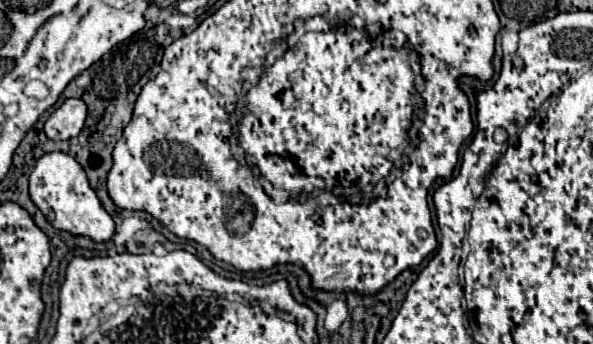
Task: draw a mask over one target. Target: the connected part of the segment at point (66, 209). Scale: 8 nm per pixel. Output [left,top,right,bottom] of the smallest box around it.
[29,151,115,241]

